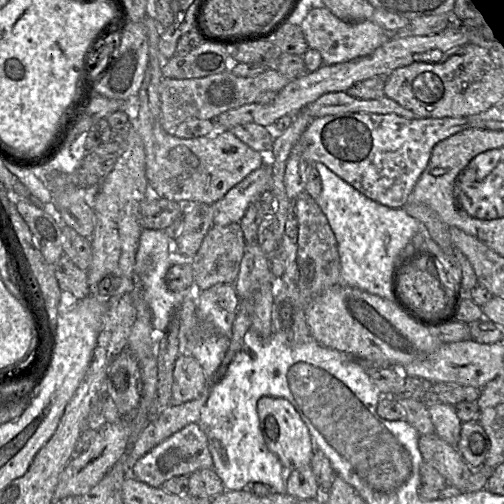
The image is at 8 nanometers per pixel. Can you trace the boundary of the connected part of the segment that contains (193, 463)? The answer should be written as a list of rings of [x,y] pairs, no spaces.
[[[192,423],[175,432],[140,458],[132,468],[131,476],[151,487],[160,488],[170,478],[189,476],[198,470],[212,468],[213,459],[207,436],[198,423]]]

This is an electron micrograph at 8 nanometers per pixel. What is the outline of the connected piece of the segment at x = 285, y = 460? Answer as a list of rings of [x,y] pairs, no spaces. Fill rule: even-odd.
[[[262,397],[257,403],[260,428],[267,448],[289,470],[310,466],[316,450],[311,434],[296,408],[286,399]]]

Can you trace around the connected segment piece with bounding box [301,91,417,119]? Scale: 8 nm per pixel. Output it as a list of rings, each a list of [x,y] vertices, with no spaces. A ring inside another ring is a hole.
[[[346,91],[323,94],[301,111],[309,114],[312,118],[340,113],[396,114],[405,119],[417,118],[412,111],[403,108],[387,97],[363,100],[349,96]]]

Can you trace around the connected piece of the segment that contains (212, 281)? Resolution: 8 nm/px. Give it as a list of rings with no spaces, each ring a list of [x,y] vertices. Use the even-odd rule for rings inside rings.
[[[240,222],[225,226],[214,225],[205,236],[192,261],[194,285],[197,290],[203,292],[217,284],[234,284],[238,279],[245,246],[246,242]]]

